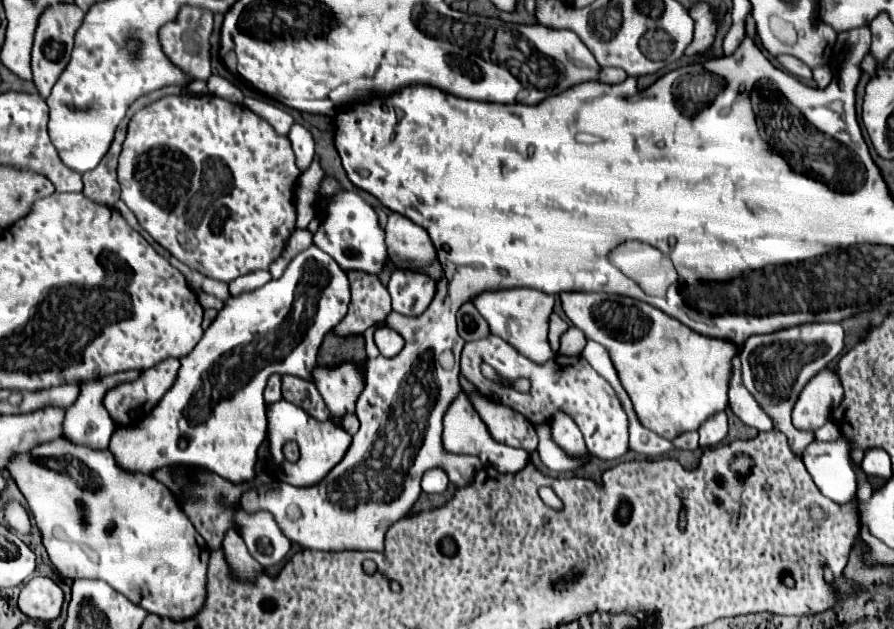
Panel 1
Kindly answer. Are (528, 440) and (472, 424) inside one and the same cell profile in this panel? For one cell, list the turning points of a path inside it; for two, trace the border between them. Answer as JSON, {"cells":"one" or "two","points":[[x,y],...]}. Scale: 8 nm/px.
{"cells":"two","points":[[469,396],[472,405],[474,405],[476,412],[480,414],[486,426],[488,426],[488,430],[494,440],[514,448],[523,448],[530,453]]}

